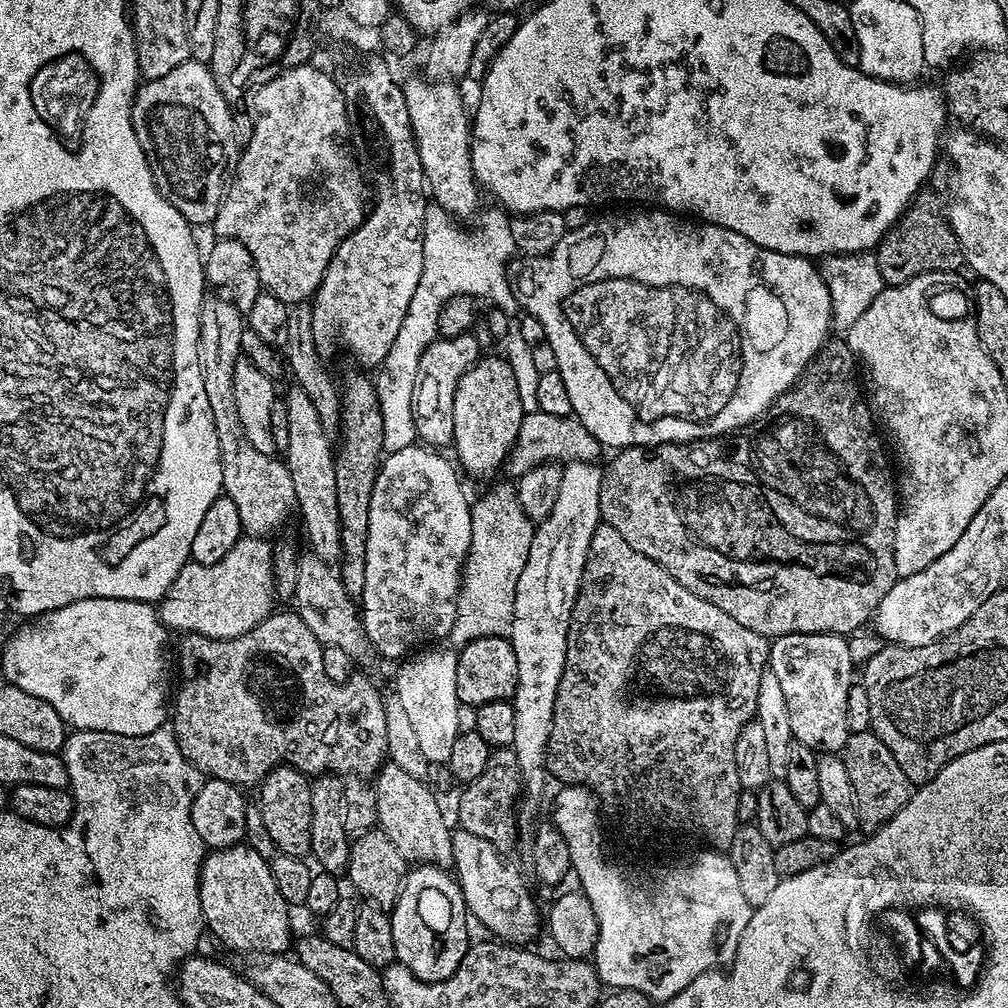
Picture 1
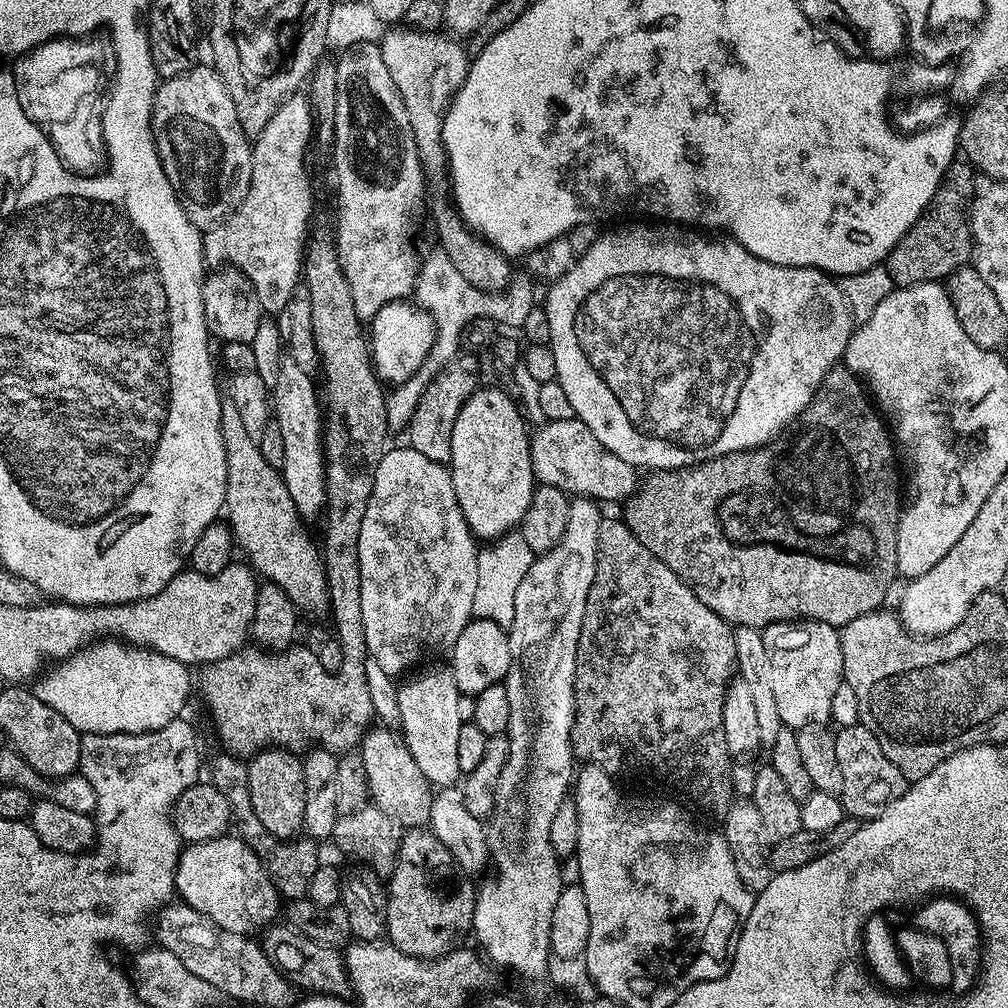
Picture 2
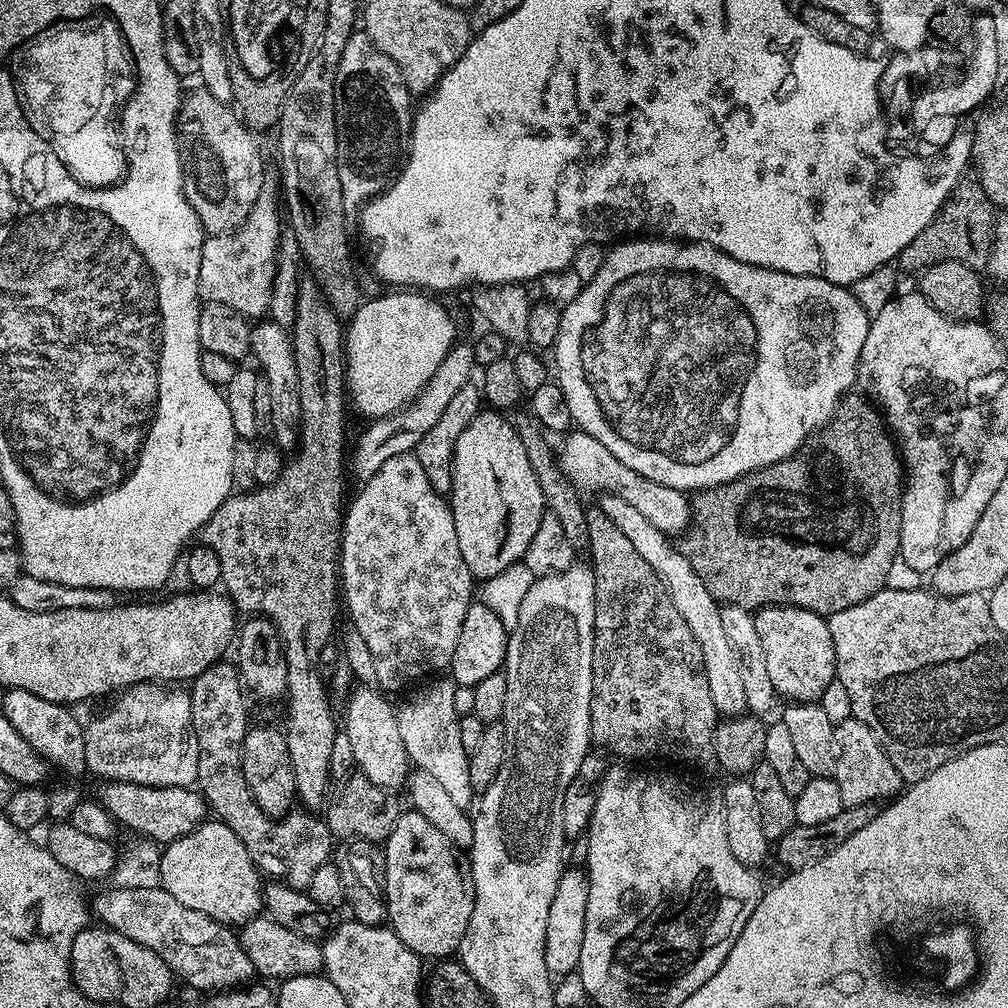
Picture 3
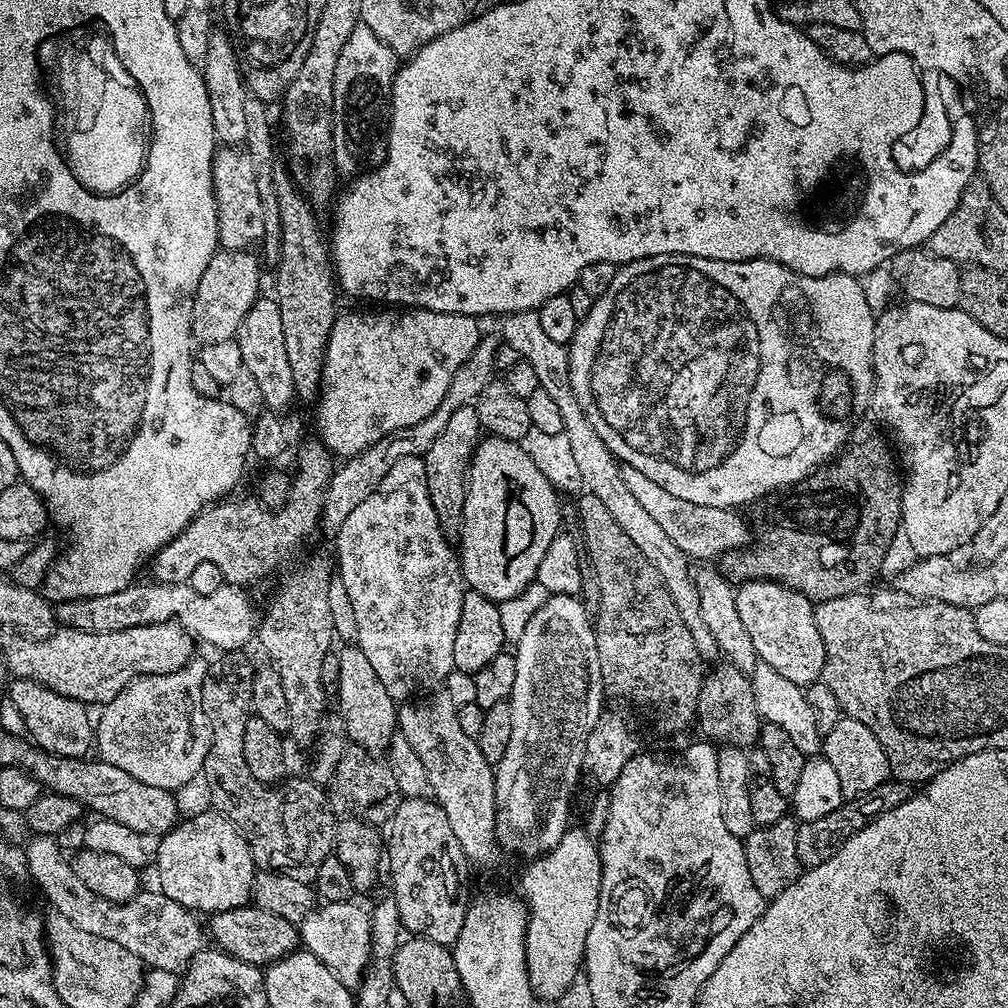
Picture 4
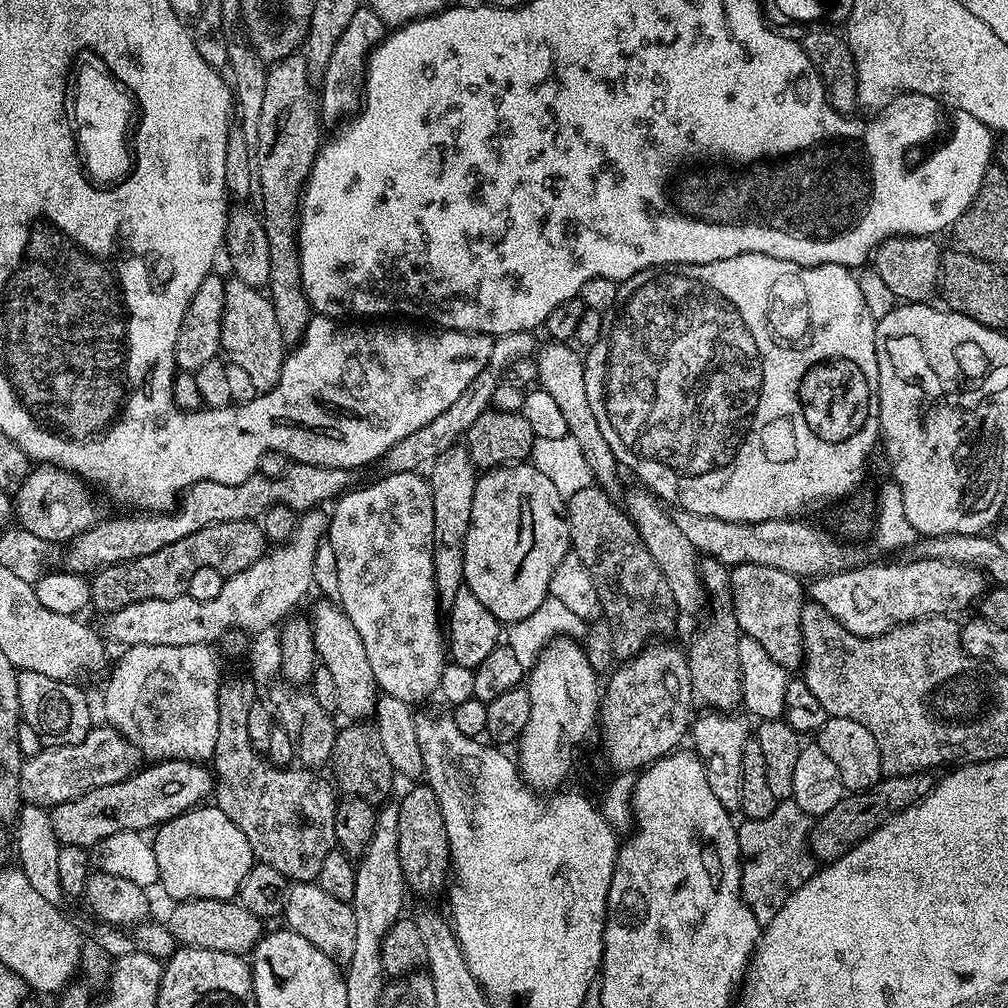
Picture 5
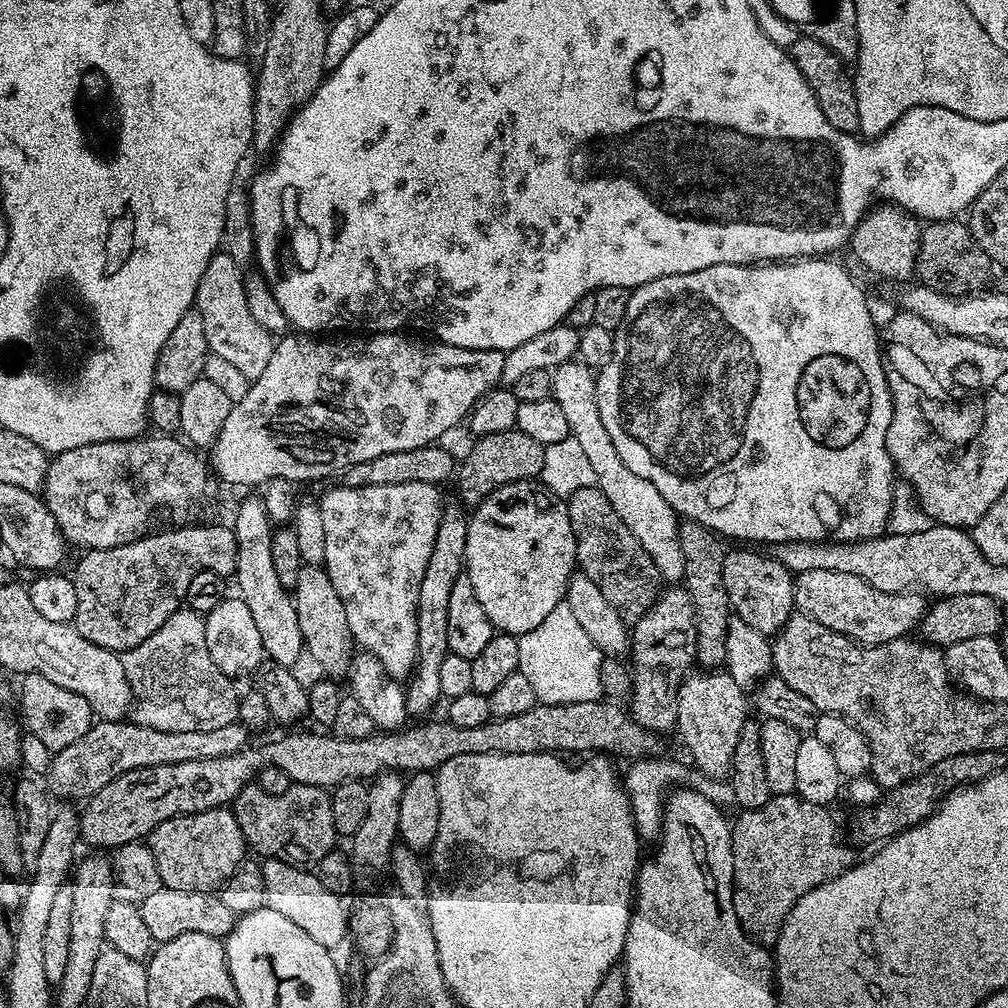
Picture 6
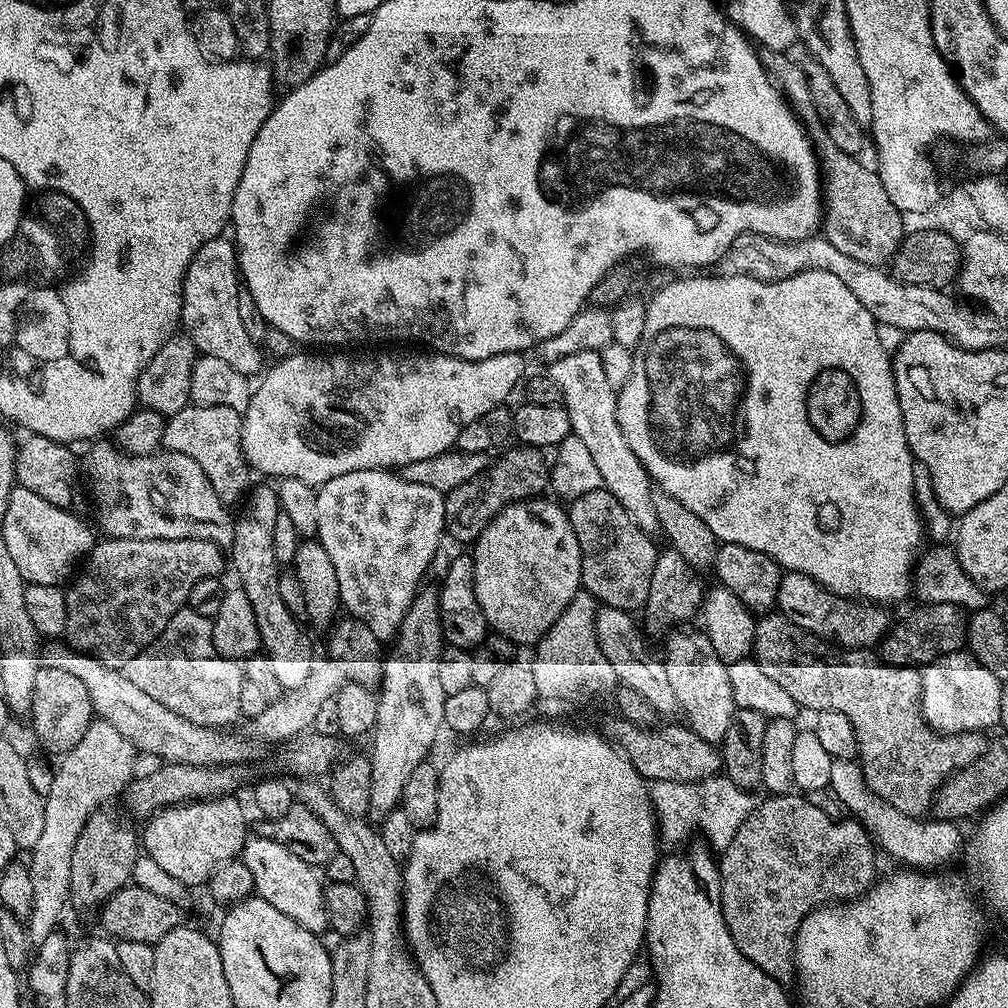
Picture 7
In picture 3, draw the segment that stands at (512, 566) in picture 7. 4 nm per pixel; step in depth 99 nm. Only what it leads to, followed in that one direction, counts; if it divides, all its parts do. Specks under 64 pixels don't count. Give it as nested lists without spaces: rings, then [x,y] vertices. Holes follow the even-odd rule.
[[[481,410],[458,434],[452,463],[452,490],[450,507],[454,518],[454,530],[458,530],[458,550],[466,558],[466,566],[477,581],[483,582],[494,574],[502,574],[512,564],[524,559],[526,550],[542,522],[546,507],[542,489],[538,486],[534,469],[526,458],[526,449],[516,432],[516,425],[503,411]]]

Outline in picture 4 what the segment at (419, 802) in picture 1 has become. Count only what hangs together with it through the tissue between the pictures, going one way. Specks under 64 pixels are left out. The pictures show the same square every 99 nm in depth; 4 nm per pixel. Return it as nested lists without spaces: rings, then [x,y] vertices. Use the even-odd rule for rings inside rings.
[[[344,646],[339,649],[338,697],[340,708],[338,715],[344,720],[344,729],[348,732],[353,745],[365,748],[367,752],[383,753],[392,737],[398,732],[398,704],[386,694],[386,686],[378,682],[374,666],[366,659],[366,654],[358,646]]]

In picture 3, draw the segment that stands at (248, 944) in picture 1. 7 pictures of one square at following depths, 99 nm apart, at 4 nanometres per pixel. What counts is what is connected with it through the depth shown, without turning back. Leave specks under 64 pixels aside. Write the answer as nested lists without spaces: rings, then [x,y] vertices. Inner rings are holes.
[[[215,818],[205,819],[190,834],[180,836],[167,845],[160,853],[159,883],[182,902],[182,906],[190,906],[190,910],[198,910],[220,924],[229,926],[243,926],[247,920],[253,920],[261,915],[264,907],[264,894],[262,891],[262,876],[256,864],[250,858],[246,846],[242,846],[242,838],[230,830],[221,820]]]

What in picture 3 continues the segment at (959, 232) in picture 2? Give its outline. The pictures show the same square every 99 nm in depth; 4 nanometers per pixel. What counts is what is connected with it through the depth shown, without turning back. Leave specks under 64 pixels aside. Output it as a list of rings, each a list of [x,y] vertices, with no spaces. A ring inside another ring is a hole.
[[[975,178],[961,179],[930,226],[926,226],[926,230],[922,230],[922,234],[918,234],[910,246],[902,249],[898,264],[913,274],[922,273],[930,266],[947,260],[969,264],[977,270],[987,269],[992,253],[992,238],[996,231],[996,217],[994,206],[986,198],[980,181]]]

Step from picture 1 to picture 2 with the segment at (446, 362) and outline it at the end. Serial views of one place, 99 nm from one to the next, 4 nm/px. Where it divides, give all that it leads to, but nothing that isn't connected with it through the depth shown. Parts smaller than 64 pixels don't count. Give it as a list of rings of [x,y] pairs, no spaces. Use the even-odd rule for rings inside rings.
[[[457,355],[451,364],[445,365],[439,372],[435,373],[432,383],[422,394],[420,405],[414,410],[406,429],[407,447],[418,450],[430,462],[438,462],[447,465],[452,459],[452,435],[454,434],[454,422],[458,422],[458,410],[470,398],[470,394],[478,387],[476,371],[480,364],[472,356]]]

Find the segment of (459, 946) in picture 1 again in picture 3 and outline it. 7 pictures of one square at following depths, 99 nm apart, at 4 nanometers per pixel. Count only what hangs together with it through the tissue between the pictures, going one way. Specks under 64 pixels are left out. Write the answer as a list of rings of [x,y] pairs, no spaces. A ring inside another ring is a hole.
[[[415,810],[401,811],[394,830],[383,841],[382,891],[388,903],[387,923],[406,947],[422,958],[448,958],[459,949],[466,926],[470,926],[470,914],[474,914],[470,860]]]

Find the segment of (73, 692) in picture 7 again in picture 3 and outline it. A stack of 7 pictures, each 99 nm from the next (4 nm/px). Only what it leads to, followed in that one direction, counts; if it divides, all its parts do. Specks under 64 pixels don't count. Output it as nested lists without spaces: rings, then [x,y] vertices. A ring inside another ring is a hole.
[[[9,688],[2,705],[2,715],[8,719],[10,726],[34,746],[34,750],[44,760],[48,761],[53,769],[61,768],[72,776],[85,775],[88,763],[86,762],[86,742],[84,741],[85,725],[76,721],[71,707],[46,702],[46,698],[38,698],[38,694],[30,694],[30,690]]]

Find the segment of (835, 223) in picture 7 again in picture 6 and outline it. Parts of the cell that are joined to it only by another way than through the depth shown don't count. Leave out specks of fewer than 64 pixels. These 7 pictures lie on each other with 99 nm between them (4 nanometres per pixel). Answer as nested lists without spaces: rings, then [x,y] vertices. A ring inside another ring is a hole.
[[[876,206],[852,232],[850,249],[866,271],[884,280],[908,282],[917,275],[916,259],[919,256],[921,231],[921,221],[911,212],[895,206]]]

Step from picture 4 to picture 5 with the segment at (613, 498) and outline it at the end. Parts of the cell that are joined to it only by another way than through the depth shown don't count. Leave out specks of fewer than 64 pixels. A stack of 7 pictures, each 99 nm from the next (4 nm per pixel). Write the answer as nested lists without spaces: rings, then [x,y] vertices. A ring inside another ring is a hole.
[[[548,342],[535,353],[539,374],[539,387],[554,398],[554,402],[561,408],[566,418],[568,435],[578,440],[578,444],[585,454],[589,468],[597,477],[604,476],[618,468],[616,456],[610,450],[606,438],[602,438],[602,430],[598,426],[598,418],[594,418],[594,410],[590,410],[590,398],[586,398],[586,378],[584,377],[584,356],[576,353],[571,343]]]

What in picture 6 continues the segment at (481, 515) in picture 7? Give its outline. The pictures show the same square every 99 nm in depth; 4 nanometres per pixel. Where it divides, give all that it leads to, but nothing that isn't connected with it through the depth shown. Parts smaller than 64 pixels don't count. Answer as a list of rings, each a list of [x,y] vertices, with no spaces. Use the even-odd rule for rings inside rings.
[[[515,428],[477,437],[470,452],[458,464],[460,474],[459,503],[464,506],[475,506],[483,502],[493,488],[518,482],[519,480],[536,480],[543,470],[545,445],[535,441]]]

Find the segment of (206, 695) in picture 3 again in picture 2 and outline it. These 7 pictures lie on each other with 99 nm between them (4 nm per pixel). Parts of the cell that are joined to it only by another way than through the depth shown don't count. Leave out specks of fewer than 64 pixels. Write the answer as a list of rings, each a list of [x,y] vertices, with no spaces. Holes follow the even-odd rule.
[[[223,750],[217,751],[217,756],[212,760],[212,776],[210,783],[218,790],[222,790],[230,802],[230,810],[234,821],[235,835],[254,850],[254,854],[262,862],[270,882],[276,888],[277,896],[285,901],[305,899],[310,890],[310,878],[314,878],[314,870],[318,870],[322,863],[322,857],[318,849],[317,841],[311,838],[293,838],[280,840],[262,822],[258,822],[258,814],[254,806],[250,806],[250,778],[248,777],[248,765],[241,757],[231,755]]]

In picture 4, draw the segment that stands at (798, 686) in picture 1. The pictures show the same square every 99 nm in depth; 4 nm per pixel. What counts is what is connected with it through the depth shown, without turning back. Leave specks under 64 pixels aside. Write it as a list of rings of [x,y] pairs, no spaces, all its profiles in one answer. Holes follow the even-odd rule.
[[[745,580],[736,588],[738,614],[754,642],[759,663],[774,666],[782,678],[802,689],[823,677],[826,646],[818,634],[813,601],[798,590],[773,580]]]

